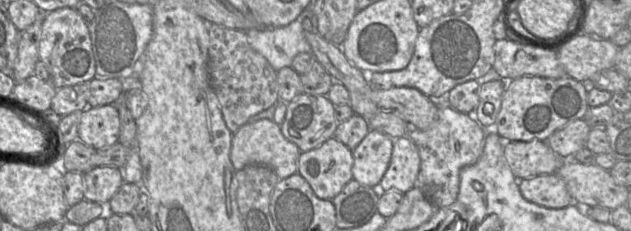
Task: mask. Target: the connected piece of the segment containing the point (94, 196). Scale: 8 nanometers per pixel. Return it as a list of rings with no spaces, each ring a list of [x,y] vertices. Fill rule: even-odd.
[[[100,166],[83,174],[84,199],[99,204],[109,203],[124,183],[121,168]]]

